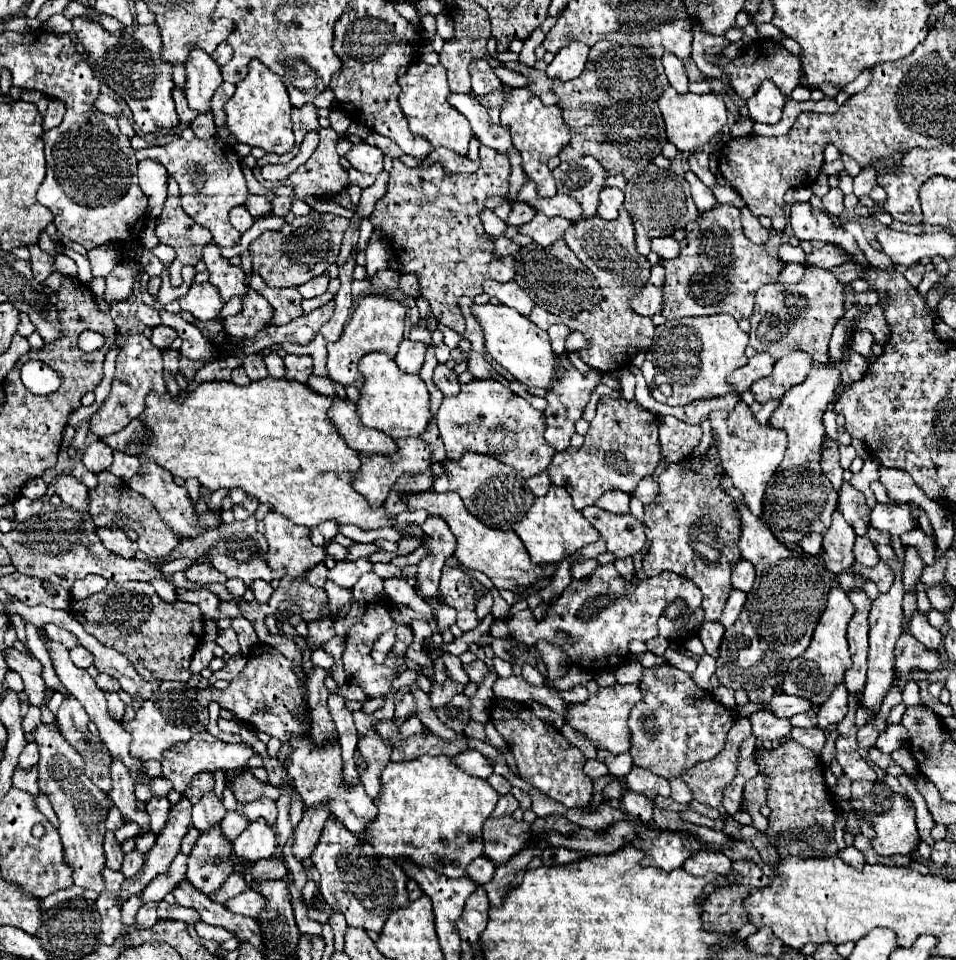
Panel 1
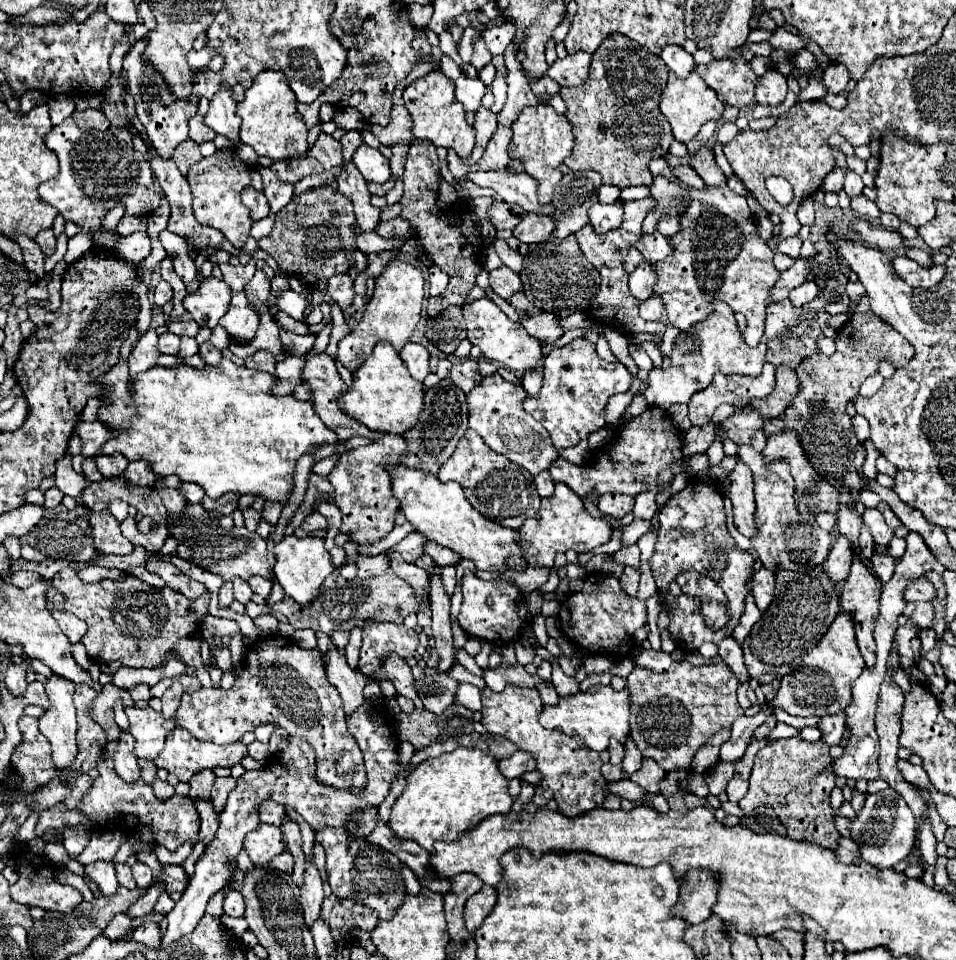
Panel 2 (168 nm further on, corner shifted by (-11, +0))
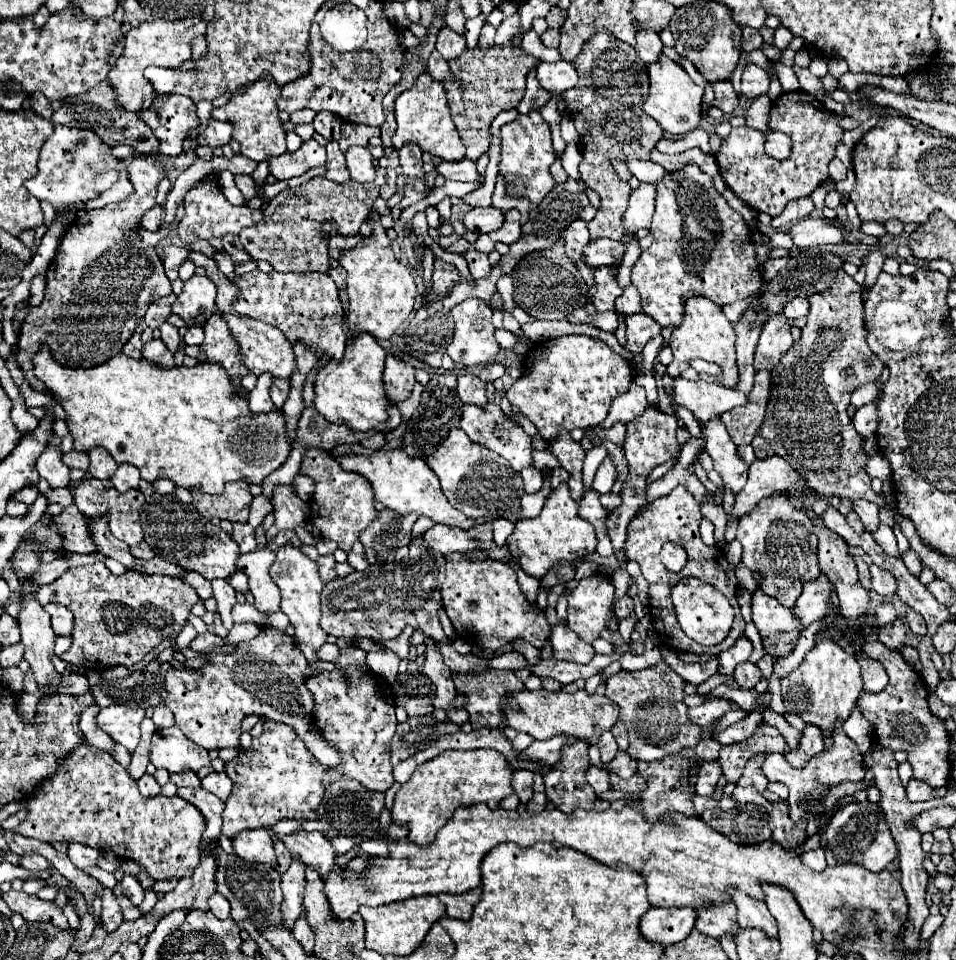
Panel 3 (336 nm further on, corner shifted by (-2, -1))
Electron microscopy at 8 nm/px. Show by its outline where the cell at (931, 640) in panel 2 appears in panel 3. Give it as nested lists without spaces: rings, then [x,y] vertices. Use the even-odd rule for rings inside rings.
[[[913,609],[905,611],[905,623],[907,623],[909,629],[911,629],[913,633],[917,633],[917,635],[925,635],[925,633],[927,633],[925,619],[923,619],[917,611],[913,611]]]

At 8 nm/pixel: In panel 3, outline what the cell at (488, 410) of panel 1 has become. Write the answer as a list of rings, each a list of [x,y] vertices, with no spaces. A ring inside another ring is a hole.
[[[495,391],[495,401],[489,401],[487,403],[487,411],[479,411],[479,407],[471,407],[471,405],[463,405],[463,415],[461,415],[461,429],[467,433],[467,437],[477,443],[477,445],[483,445],[495,453],[499,453],[501,457],[505,457],[509,461],[509,465],[515,469],[515,471],[521,471],[523,467],[529,467],[531,465],[531,451],[533,451],[533,445],[531,445],[531,437],[523,431],[523,427],[519,423],[513,423],[513,421],[507,421],[499,403],[501,403],[501,397],[503,393],[501,391]]]

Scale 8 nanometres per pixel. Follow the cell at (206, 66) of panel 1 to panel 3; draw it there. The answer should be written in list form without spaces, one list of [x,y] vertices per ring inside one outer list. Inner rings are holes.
[[[209,119],[209,127],[197,137],[199,145],[209,145],[209,147],[223,147],[231,141],[233,125],[227,121],[215,121]]]

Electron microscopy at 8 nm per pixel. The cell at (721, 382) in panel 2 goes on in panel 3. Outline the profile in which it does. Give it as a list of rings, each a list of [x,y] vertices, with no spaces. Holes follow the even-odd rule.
[[[693,359],[691,367],[695,367],[701,375],[709,375],[709,379],[675,379],[673,381],[673,403],[679,407],[685,407],[693,411],[697,421],[711,419],[711,415],[721,415],[737,405],[743,405],[747,401],[747,395],[735,389],[721,387],[715,383],[715,379],[721,377],[719,367],[715,363],[707,363],[703,359]]]

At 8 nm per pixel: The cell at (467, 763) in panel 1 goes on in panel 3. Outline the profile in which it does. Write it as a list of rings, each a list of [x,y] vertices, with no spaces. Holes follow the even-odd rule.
[[[555,735],[553,739],[547,739],[547,741],[533,741],[525,751],[523,755],[531,757],[533,761],[539,761],[539,763],[545,763],[545,765],[555,765],[559,761],[559,755],[561,755],[561,749],[569,743],[577,743],[579,739],[573,737],[573,735]]]

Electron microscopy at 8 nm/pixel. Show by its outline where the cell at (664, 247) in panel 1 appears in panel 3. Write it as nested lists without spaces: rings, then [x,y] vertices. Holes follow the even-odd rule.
[[[595,239],[589,241],[583,249],[585,265],[591,269],[599,269],[603,265],[615,263],[615,259],[623,259],[623,243],[615,243],[611,239]]]

